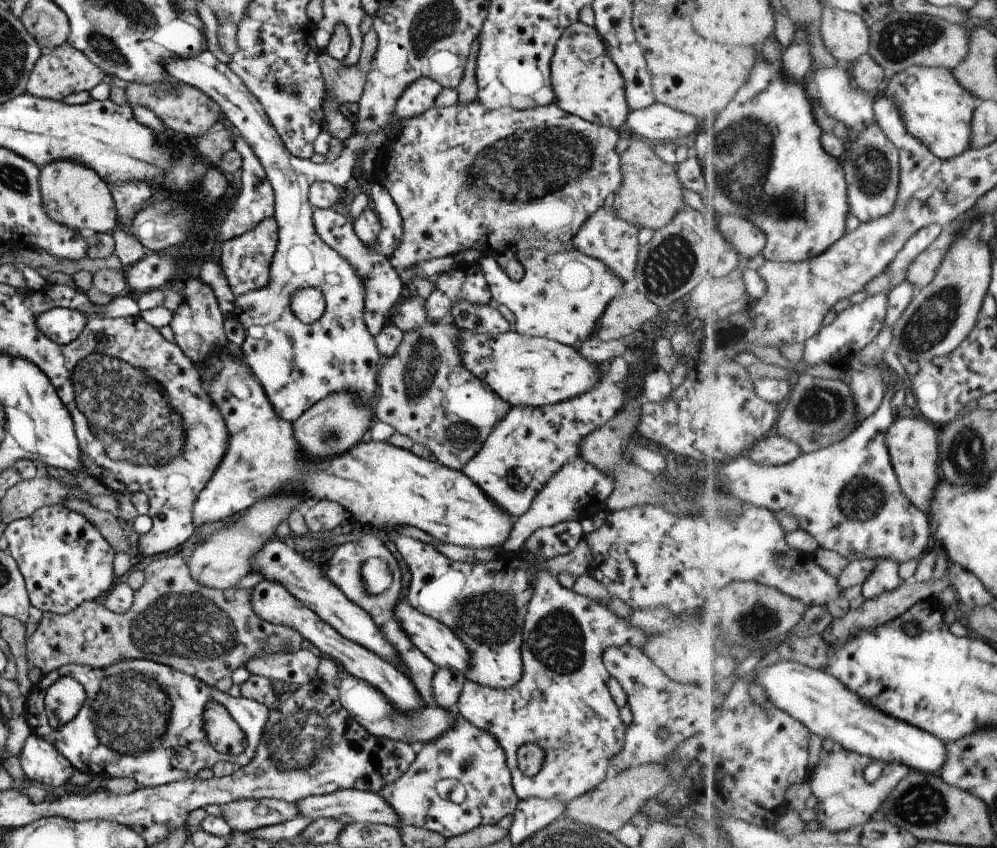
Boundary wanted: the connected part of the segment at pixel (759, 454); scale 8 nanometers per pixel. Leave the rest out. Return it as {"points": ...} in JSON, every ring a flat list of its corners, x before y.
{"points":[[769,436,752,446,746,453,748,458,757,464,785,465,800,458,803,454,801,446,789,438,783,436]]}

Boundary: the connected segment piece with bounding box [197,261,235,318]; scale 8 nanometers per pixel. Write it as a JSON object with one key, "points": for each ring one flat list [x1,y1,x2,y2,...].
{"points":[[205,261,198,270,198,279,207,284,217,300,217,306,224,318,233,317,234,296,227,285,218,263]]}

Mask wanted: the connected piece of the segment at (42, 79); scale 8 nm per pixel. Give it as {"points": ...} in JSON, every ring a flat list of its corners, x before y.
{"points":[[64,43,55,46,51,50,41,50,41,56,37,58,33,68,29,70,27,82,25,82,26,93,32,96,61,101,61,98,76,92,90,91,103,81,107,81,107,76,79,50]]}

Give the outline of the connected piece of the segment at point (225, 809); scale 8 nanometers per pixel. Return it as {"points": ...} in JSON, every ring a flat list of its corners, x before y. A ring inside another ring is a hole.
{"points":[[263,798,240,799,222,806,203,808,206,815,221,816,231,831,250,832,265,826,277,825,295,819,299,810,294,803]]}

